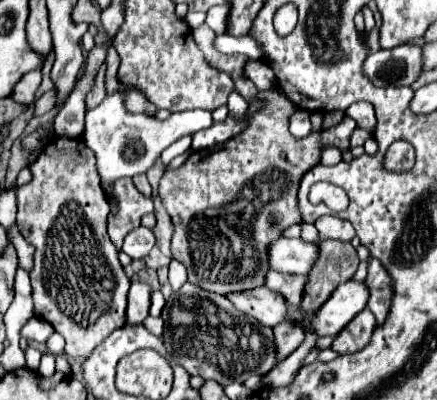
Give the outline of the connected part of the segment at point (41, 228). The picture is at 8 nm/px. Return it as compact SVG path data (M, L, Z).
M82 136L80 138L54 138L46 144L46 148L40 152L40 156L28 166L30 172L32 172L32 182L26 184L26 186L18 186L16 188L16 200L18 200L18 218L16 218L16 224L18 224L18 230L20 234L26 238L26 242L30 242L36 252L34 252L34 268L30 272L30 278L32 278L32 296L34 296L34 316L36 318L42 318L46 322L50 322L54 326L56 332L60 332L66 340L66 356L70 358L88 358L92 354L92 350L104 342L108 338L108 334L112 334L112 330L124 326L124 318L126 318L126 294L128 294L128 288L130 288L130 280L128 276L124 274L120 262L118 262L118 252L114 248L114 244L110 242L108 238L108 232L106 232L106 218L108 218L108 212L110 212L110 206L108 206L108 200L104 196L104 192L100 190L100 176L96 172L96 158L92 154L92 150L88 150L88 146L84 146L84 140Z

